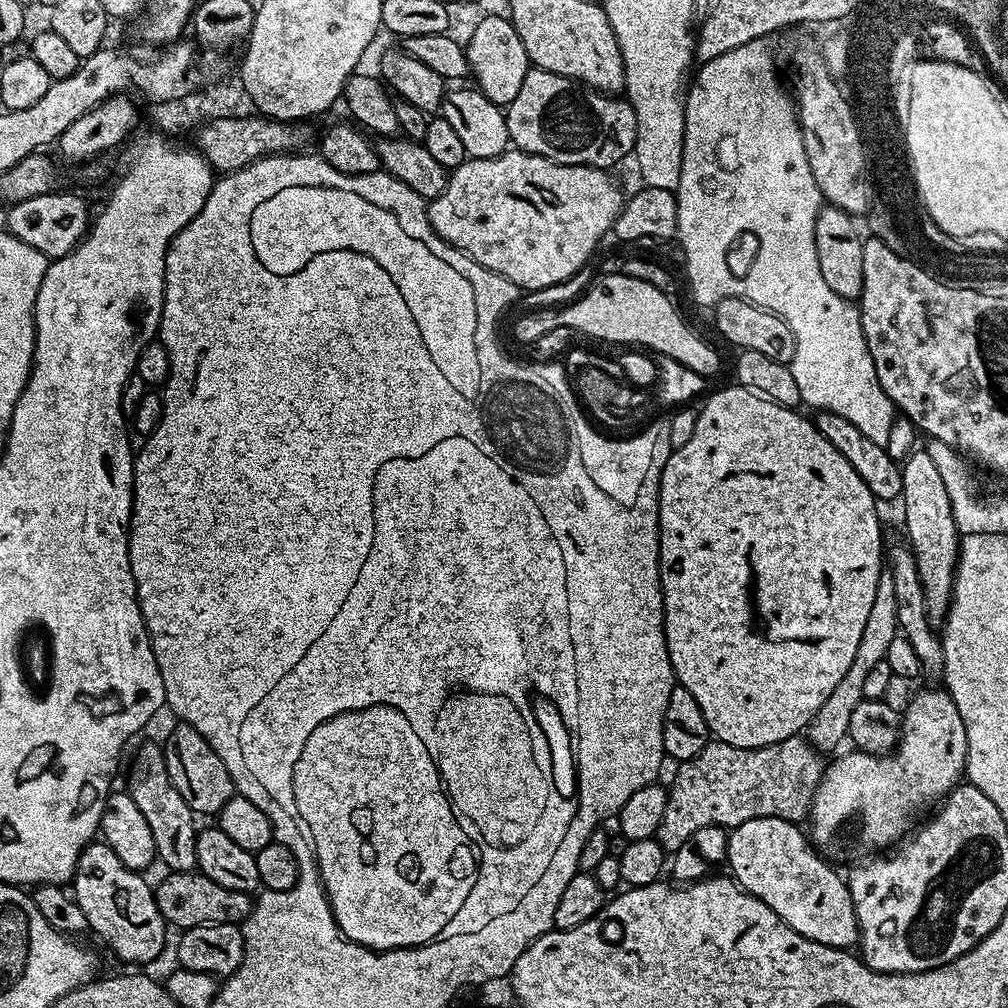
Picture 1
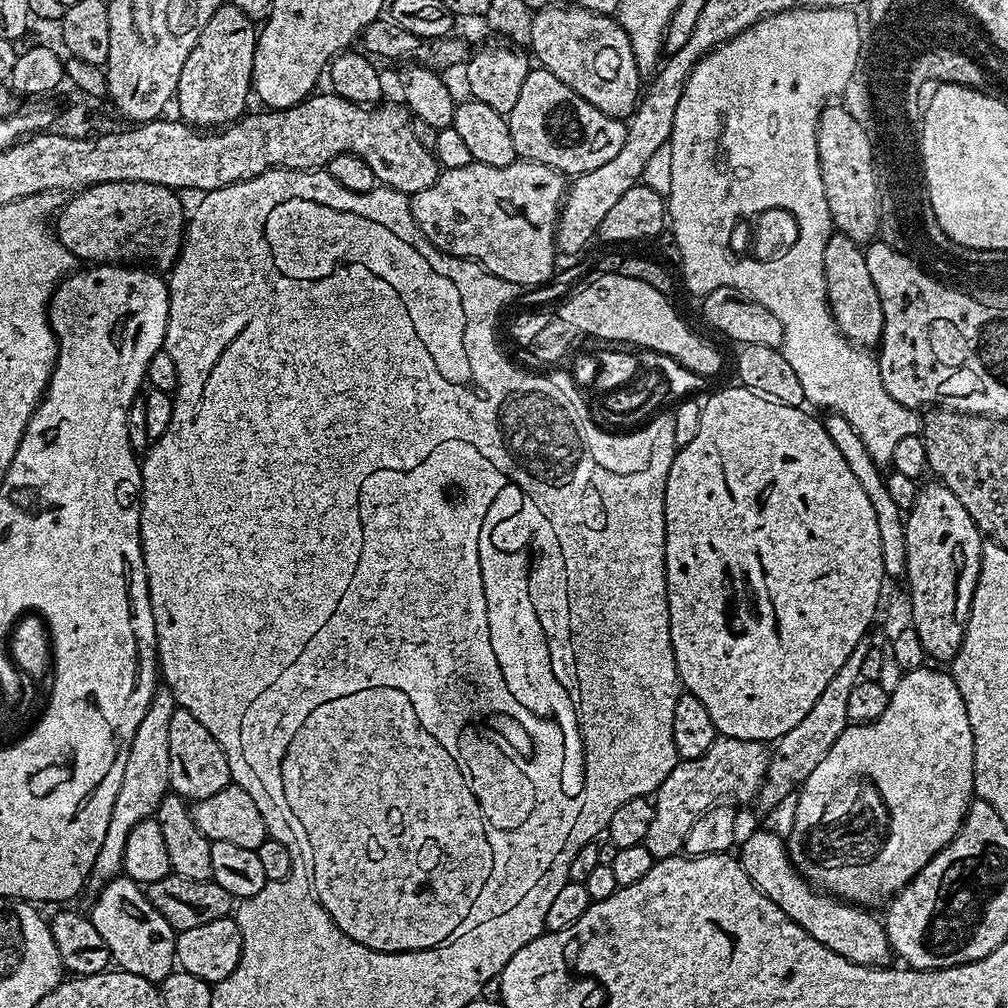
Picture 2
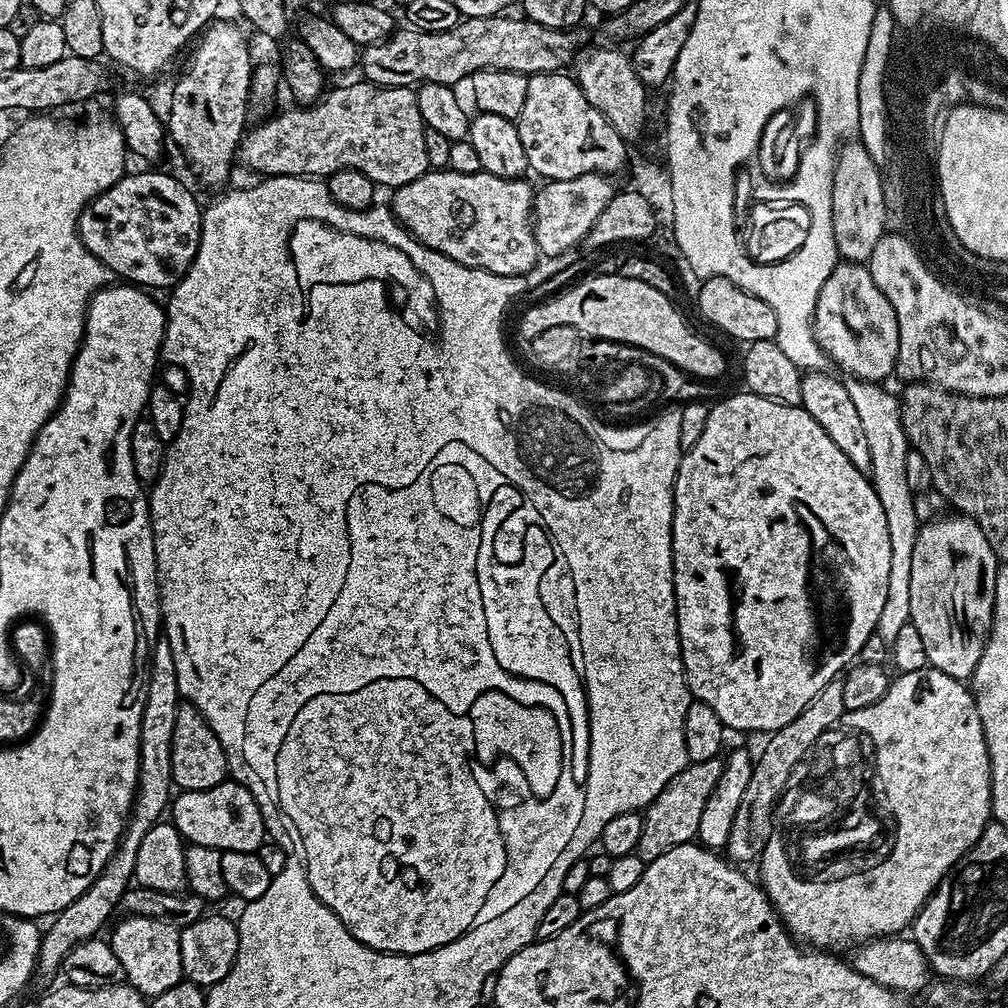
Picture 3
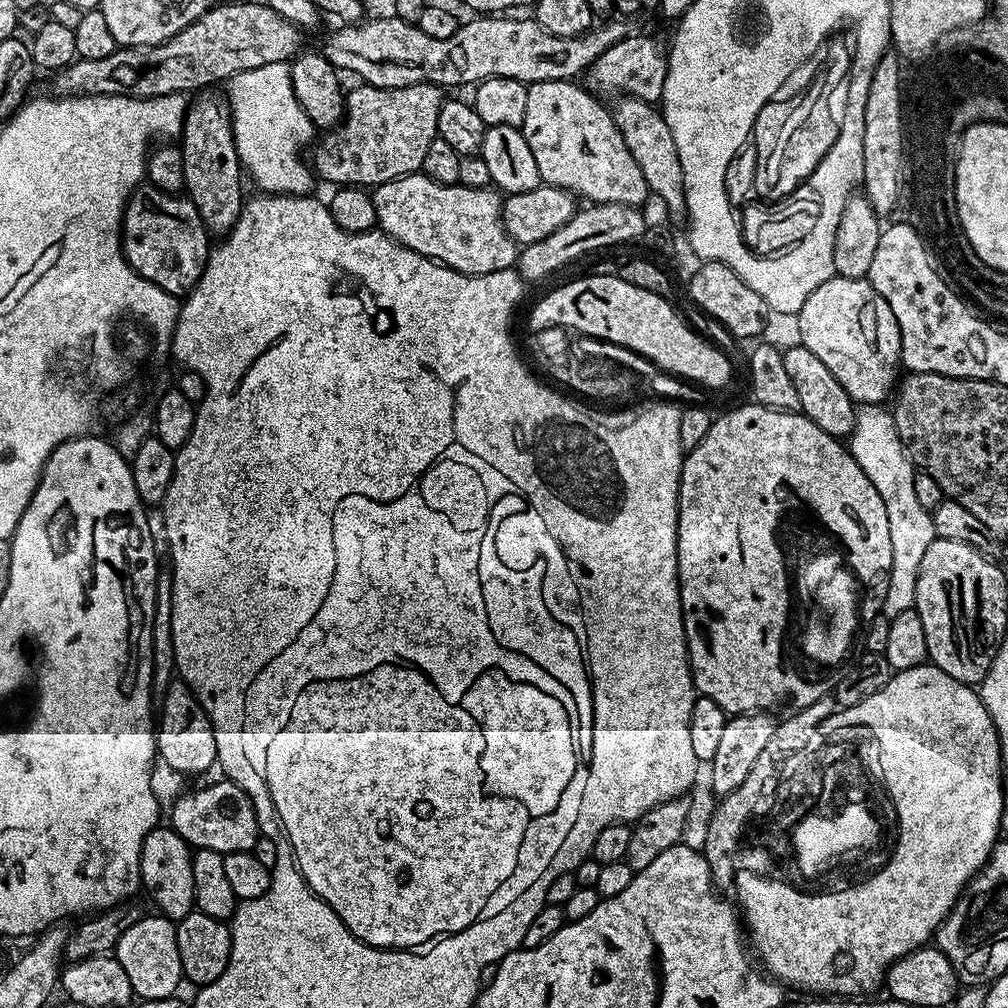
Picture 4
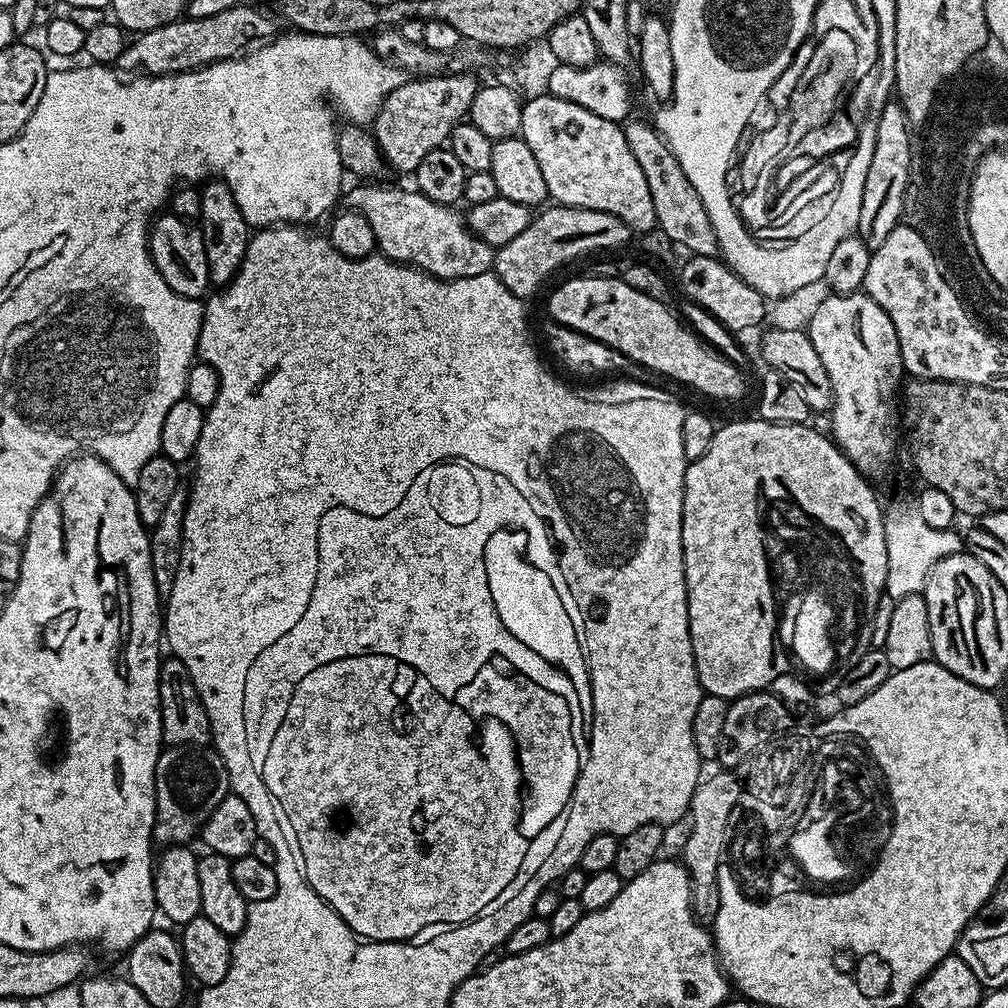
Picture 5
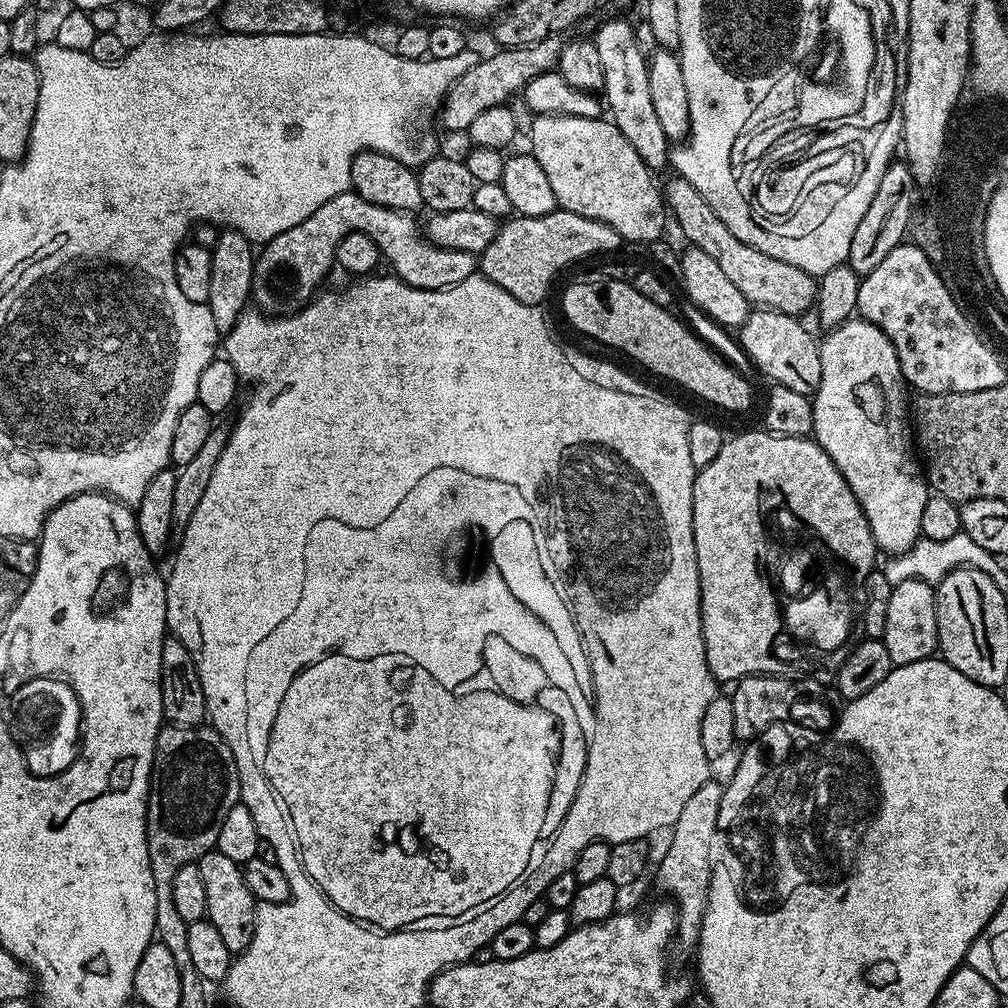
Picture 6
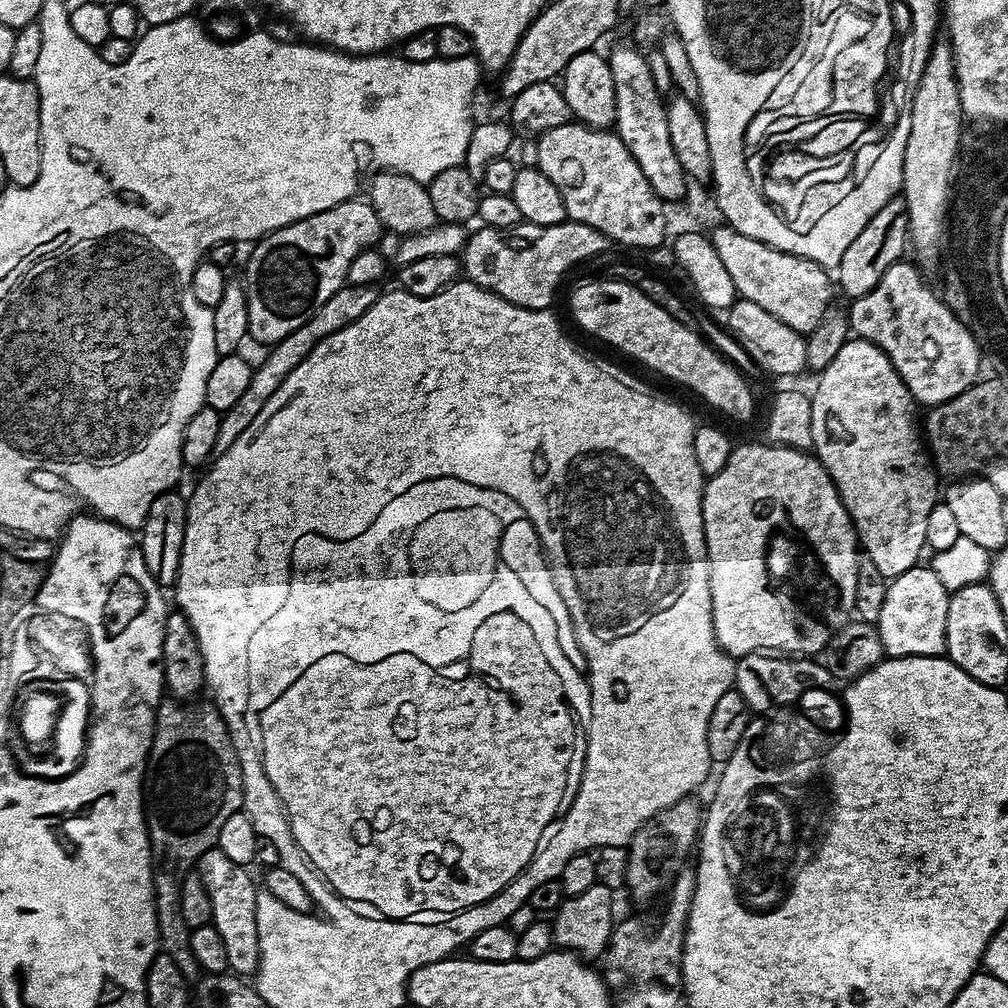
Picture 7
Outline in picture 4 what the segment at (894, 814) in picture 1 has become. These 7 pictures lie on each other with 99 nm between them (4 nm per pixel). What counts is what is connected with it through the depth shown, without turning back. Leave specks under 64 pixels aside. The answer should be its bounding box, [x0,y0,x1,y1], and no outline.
[734,662,1006,998]

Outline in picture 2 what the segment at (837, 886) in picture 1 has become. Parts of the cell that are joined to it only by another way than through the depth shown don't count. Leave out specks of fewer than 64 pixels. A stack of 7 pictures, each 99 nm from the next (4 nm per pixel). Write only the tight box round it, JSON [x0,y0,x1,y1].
[738,832,894,968]

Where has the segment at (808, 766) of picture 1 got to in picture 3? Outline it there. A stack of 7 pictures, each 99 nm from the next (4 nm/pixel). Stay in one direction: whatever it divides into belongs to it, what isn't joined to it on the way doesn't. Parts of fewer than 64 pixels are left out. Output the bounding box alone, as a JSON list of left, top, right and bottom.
[636,756,723,862]

